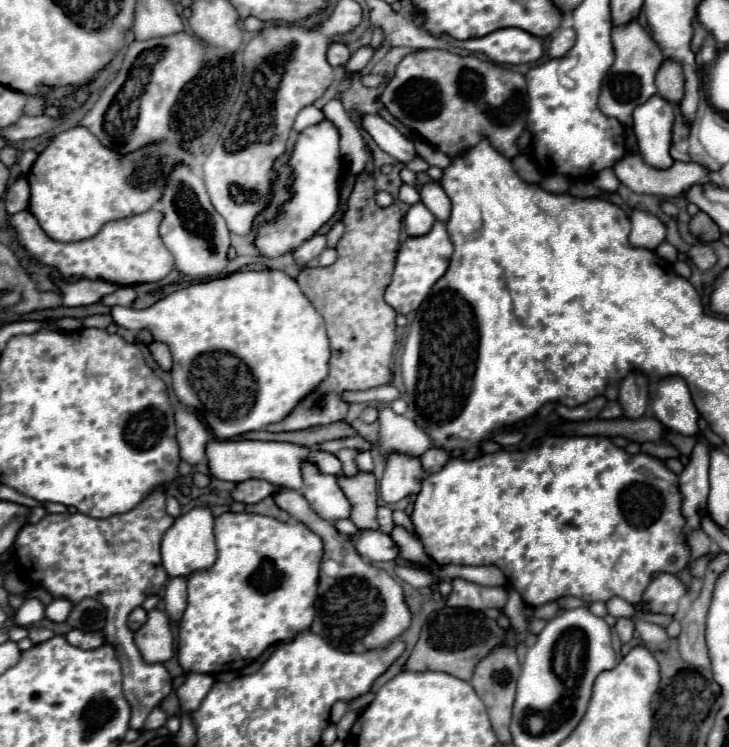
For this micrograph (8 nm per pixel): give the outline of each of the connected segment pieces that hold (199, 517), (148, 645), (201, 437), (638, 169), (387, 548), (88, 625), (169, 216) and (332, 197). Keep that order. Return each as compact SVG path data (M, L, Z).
M194 508L188 514L176 518L176 522L166 530L160 546L162 566L168 578L188 580L194 572L202 572L214 566L216 546L214 546L214 516L208 508Z
M156 608L150 610L146 624L134 632L134 644L144 662L168 662L174 656L174 636L168 616Z
M178 408L176 412L176 428L178 428L178 446L180 446L180 458L188 462L190 466L196 466L204 460L204 450L210 440L210 432L202 424L202 420L188 412L186 408Z
M638 154L634 156L624 156L620 162L616 162L614 166L614 172L618 176L618 180L622 184L626 184L630 190L634 192L644 192L644 194L652 194L652 196L664 196L664 198L684 198L686 192L692 188L692 186L704 186L704 184L712 184L712 172L702 166L702 164L696 164L696 162L676 162L672 168L668 170L656 170L648 164L642 162L642 158Z
M362 530L356 538L356 550L360 556L382 562L382 560L396 560L400 556L400 548L392 542L392 538L378 530Z
M84 598L82 602L78 602L66 620L70 628L84 632L98 632L104 628L104 622L106 622L106 610L94 598Z
M188 164L174 168L168 178L164 196L162 196L164 220L160 224L160 236L164 246L172 252L176 260L176 270L192 278L224 278L228 276L228 248L230 248L230 230L208 200L204 180Z
M328 120L302 130L294 154L292 154L292 168L294 168L294 198L282 208L280 216L274 222L266 222L260 226L256 246L264 256L282 256L286 252L296 250L302 242L312 238L338 210L338 186L340 186L340 148L338 148L340 134L336 126Z

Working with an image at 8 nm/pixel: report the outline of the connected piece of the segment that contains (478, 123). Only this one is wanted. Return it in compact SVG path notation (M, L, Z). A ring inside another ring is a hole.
M420 50L406 56L398 64L396 74L384 86L382 102L392 116L396 116L402 124L418 132L424 140L428 140L434 148L450 158L464 154L466 150L474 148L482 138L488 138L496 152L512 160L518 154L516 142L524 132L528 114L526 78L520 72L498 66L490 60L478 60L476 56L456 56L446 50Z

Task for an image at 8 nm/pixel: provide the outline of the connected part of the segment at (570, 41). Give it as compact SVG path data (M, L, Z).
M562 28L556 32L556 36L552 36L550 46L548 46L548 56L550 58L562 58L576 42L576 34L572 28Z

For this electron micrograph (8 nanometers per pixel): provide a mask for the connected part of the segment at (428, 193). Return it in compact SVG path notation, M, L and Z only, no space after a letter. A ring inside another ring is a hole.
M430 182L426 186L420 188L420 196L422 196L422 202L424 206L442 222L446 222L450 218L450 198L448 194L444 192L444 188L438 184L438 182Z

